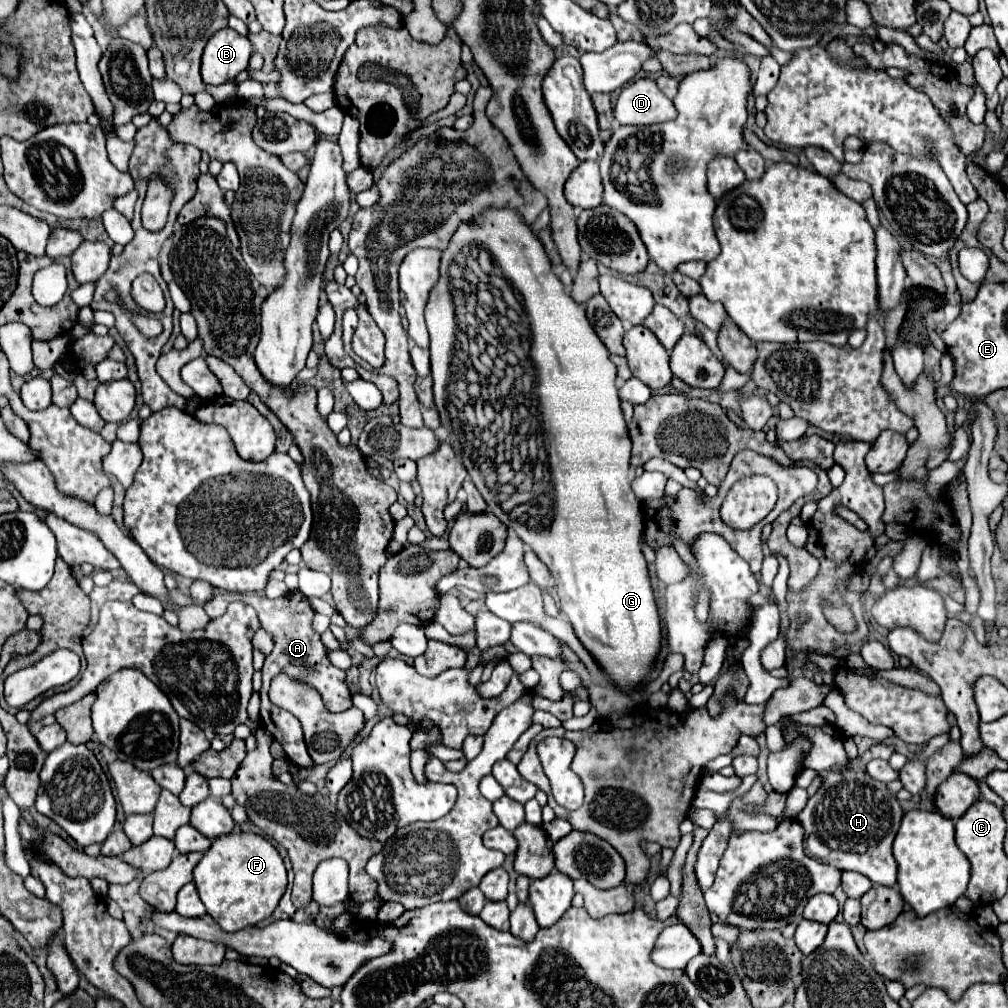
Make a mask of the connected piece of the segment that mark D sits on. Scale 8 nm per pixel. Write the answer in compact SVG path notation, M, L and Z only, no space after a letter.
M642 77L626 85L616 101L614 117L620 125L652 125L674 119L674 103L658 89L656 81Z

